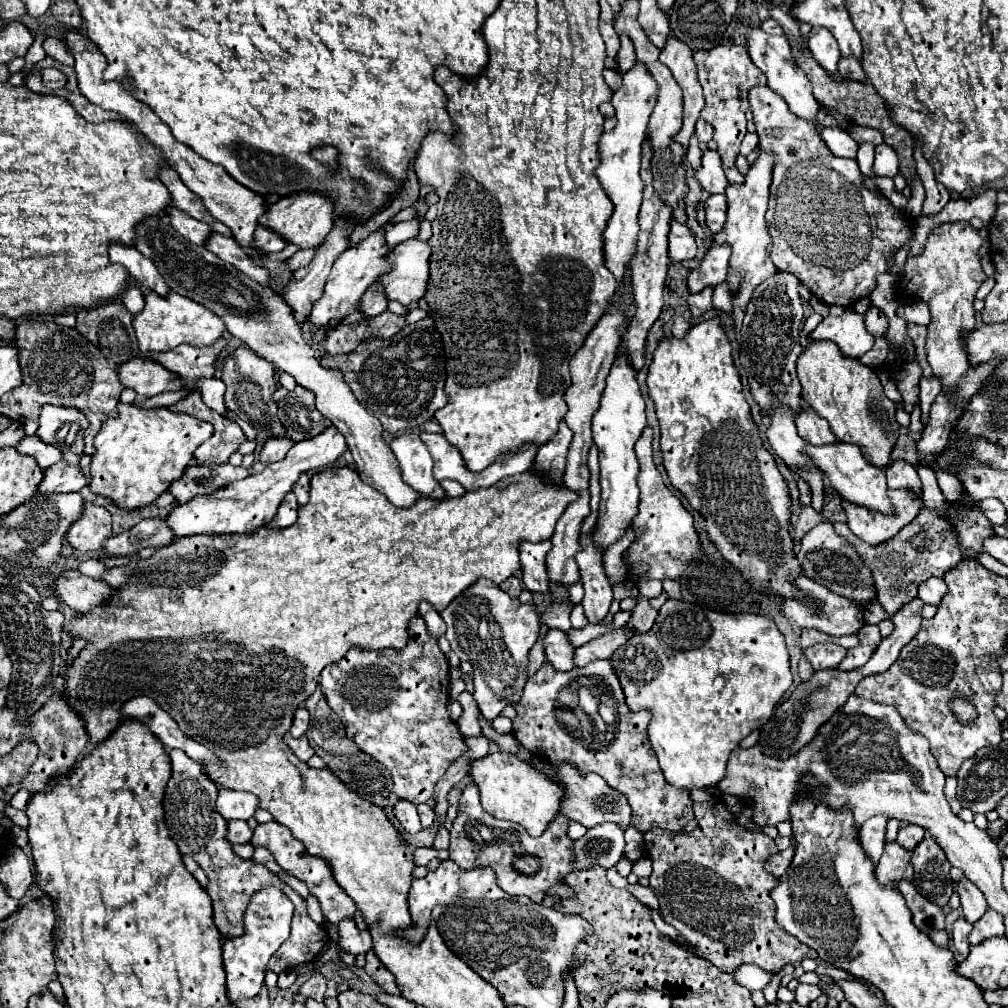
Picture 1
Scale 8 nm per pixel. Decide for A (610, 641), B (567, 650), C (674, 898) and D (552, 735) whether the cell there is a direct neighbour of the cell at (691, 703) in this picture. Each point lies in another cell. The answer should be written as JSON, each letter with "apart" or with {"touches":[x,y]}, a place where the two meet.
{"A":{"touches":[622,645]},"B":"apart","C":{"touches":[697,787]},"D":{"touches":[652,747]}}

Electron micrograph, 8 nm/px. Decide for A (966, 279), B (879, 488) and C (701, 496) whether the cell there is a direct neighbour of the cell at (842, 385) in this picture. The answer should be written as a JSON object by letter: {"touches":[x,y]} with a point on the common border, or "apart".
{"A":"apart","B":{"touches":[861,453]},"C":"apart"}

